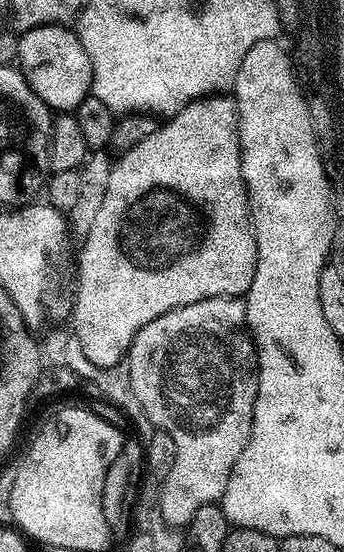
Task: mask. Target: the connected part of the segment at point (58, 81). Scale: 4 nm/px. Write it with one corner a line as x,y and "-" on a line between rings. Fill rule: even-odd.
56,24
24,30
18,39
17,66
27,77
33,92
37,92
37,96
41,96
41,100
53,112
75,112
91,94
93,80
93,68
79,35
70,25

